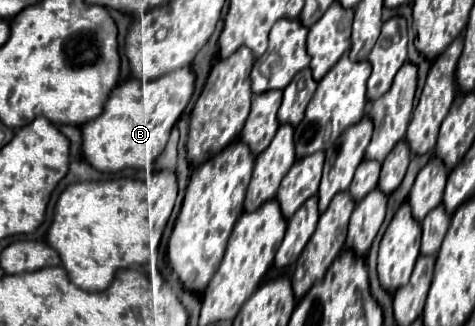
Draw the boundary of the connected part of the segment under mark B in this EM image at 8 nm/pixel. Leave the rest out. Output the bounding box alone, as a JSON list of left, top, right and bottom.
[81,68,195,172]

